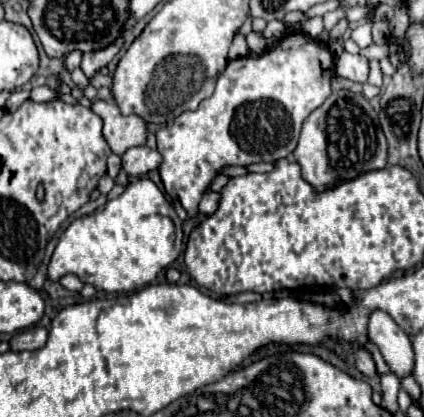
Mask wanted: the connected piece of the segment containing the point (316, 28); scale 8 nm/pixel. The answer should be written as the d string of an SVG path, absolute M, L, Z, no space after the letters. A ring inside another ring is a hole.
M317 16L317 18L313 18L313 20L307 20L303 26L303 32L307 34L307 36L311 36L311 38L317 38L325 28L323 28L323 22L321 22L321 16Z

